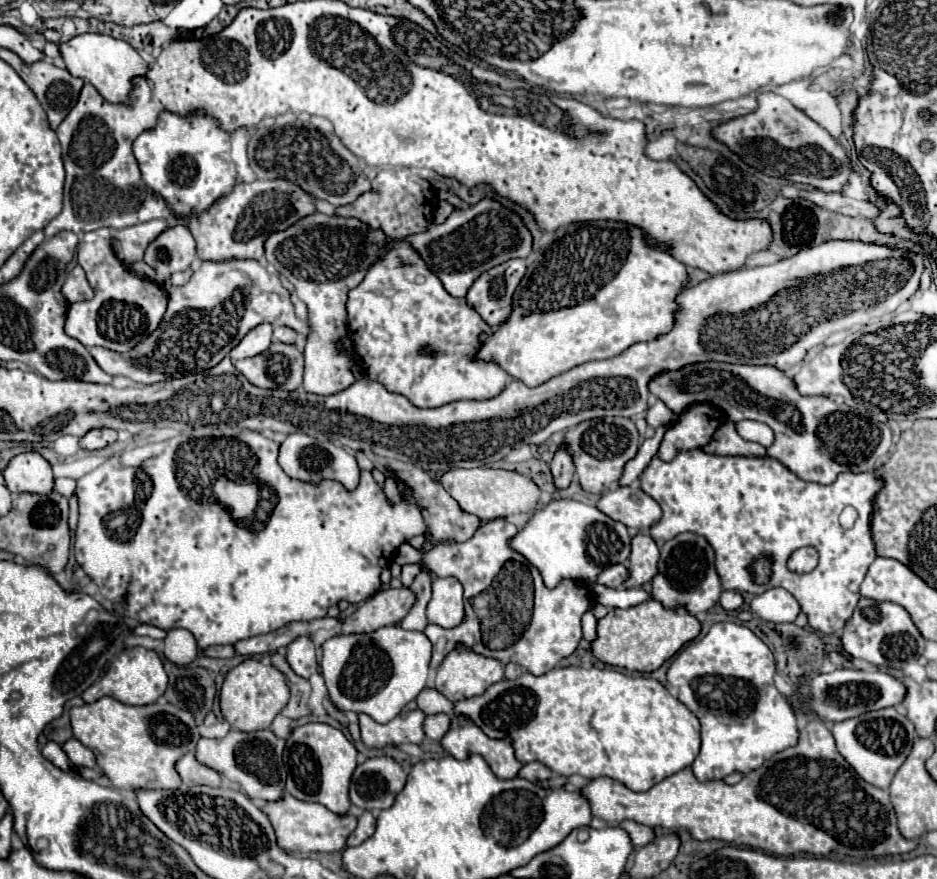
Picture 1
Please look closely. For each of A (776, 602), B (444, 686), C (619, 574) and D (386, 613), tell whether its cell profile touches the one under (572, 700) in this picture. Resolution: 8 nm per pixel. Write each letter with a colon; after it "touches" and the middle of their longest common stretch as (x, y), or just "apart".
A: apart
B: touches (480, 693)
C: apart
D: apart

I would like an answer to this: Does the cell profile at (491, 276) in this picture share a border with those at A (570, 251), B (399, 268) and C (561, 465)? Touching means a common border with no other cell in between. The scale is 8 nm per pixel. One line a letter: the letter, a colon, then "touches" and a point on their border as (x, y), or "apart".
A: touches (513, 296)
B: touches (478, 313)
C: apart

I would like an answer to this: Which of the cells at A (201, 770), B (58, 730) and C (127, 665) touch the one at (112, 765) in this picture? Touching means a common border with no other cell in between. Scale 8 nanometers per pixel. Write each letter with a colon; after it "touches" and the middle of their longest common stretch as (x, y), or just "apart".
A: touches (177, 769)
B: touches (70, 725)
C: touches (121, 701)

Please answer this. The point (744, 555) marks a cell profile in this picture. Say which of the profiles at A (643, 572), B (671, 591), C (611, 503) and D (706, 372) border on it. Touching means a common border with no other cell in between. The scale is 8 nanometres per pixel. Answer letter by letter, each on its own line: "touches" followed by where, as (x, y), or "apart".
A: touches (653, 540)
B: touches (707, 543)
C: touches (655, 501)
D: touches (815, 481)

